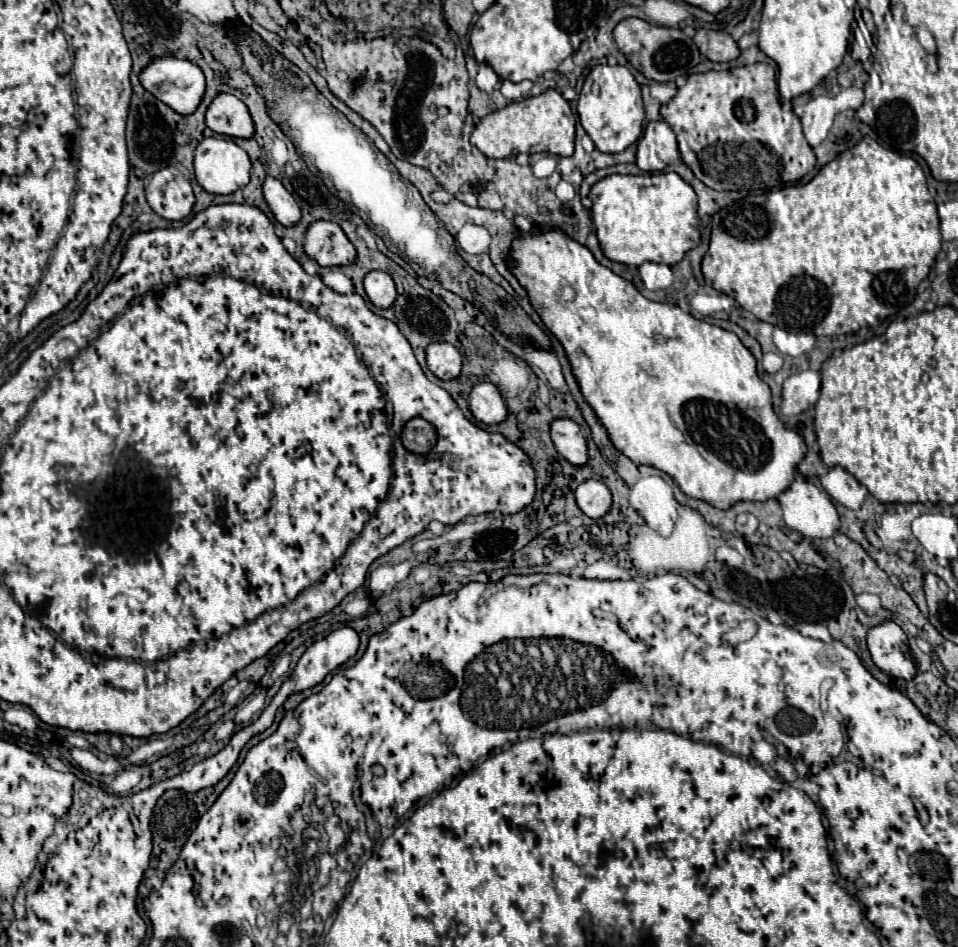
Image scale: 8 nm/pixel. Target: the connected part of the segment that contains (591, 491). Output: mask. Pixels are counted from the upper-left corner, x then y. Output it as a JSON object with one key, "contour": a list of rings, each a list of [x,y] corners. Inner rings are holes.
{"contour":[[[586,480],[576,490],[576,502],[580,510],[590,518],[602,518],[612,508],[612,494],[598,480]]]}

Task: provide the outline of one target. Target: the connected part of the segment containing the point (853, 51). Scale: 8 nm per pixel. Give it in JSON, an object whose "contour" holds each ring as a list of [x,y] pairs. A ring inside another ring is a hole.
{"contour":[[[856,23],[852,25],[854,41],[850,46],[850,54],[856,61],[865,62],[871,55],[870,48],[868,47],[863,34]]]}

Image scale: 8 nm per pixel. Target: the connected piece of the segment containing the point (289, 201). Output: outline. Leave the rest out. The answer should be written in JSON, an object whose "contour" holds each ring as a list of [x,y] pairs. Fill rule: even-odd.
{"contour":[[[266,178],[264,182],[264,198],[282,226],[294,226],[302,220],[302,210],[294,196],[282,186],[276,178]]]}

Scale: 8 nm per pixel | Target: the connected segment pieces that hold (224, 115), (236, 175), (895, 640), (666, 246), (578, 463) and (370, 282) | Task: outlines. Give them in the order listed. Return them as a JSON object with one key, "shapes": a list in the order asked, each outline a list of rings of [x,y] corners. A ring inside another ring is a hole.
{"shapes":[[[[218,94],[206,112],[206,126],[230,138],[252,138],[254,120],[248,106],[232,94]]],[[[204,138],[194,152],[194,170],[198,184],[210,194],[232,194],[250,182],[252,162],[248,154],[228,138]]],[[[884,622],[870,628],[868,650],[874,664],[896,680],[914,680],[918,674],[918,662],[914,660],[908,636],[896,622]]],[[[676,172],[644,176],[612,174],[590,188],[590,200],[594,204],[592,222],[596,226],[602,252],[614,262],[632,266],[658,262],[674,266],[688,250],[700,244],[700,220],[698,216],[694,218],[698,198]]],[[[554,420],[552,422],[552,440],[556,450],[576,468],[584,468],[590,460],[588,444],[580,426],[574,420]]],[[[378,270],[366,274],[364,290],[366,290],[366,296],[370,298],[370,302],[378,308],[390,308],[398,296],[394,280],[390,278],[390,274],[378,272]]]]}

